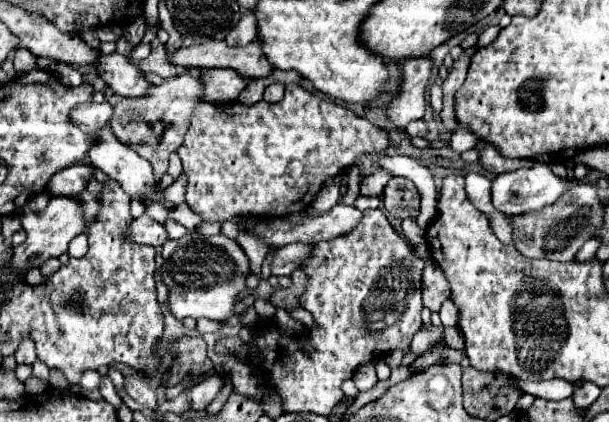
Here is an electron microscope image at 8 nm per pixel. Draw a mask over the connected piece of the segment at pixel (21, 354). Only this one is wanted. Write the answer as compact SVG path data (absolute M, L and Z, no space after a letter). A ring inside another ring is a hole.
M24 336L24 340L20 340L20 346L16 350L16 362L34 364L34 360L36 360L36 348L32 344L32 338Z

